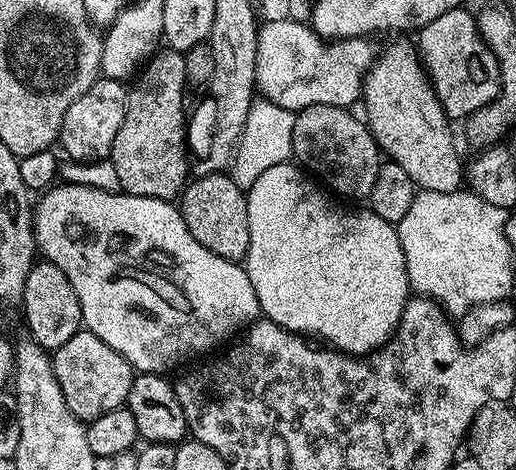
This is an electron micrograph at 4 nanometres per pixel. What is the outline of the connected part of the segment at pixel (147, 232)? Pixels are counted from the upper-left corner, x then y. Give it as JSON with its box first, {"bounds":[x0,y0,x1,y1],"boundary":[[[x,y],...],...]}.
{"bounds":[33,183,260,373],"boundary":[[[61,183],[42,192],[38,196],[37,206],[33,211],[35,246],[38,254],[46,262],[57,265],[57,269],[61,269],[61,273],[65,273],[65,277],[69,277],[69,285],[73,285],[73,293],[77,293],[77,301],[81,305],[83,327],[92,331],[97,337],[101,337],[101,341],[105,341],[105,345],[109,345],[109,349],[117,349],[117,353],[121,353],[121,357],[125,357],[125,361],[129,361],[129,365],[136,372],[167,373],[167,370],[178,359],[183,359],[186,355],[204,354],[203,356],[206,356],[208,353],[222,348],[224,344],[234,340],[240,332],[260,318],[257,293],[253,289],[253,281],[249,281],[246,266],[240,265],[236,260],[221,257],[217,253],[209,253],[209,249],[202,247],[197,241],[197,237],[193,237],[193,233],[189,233],[189,225],[185,225],[183,212],[174,202],[153,197],[137,197],[120,193],[118,190],[115,190],[116,192],[106,191],[103,187],[86,187],[83,183]]]}

